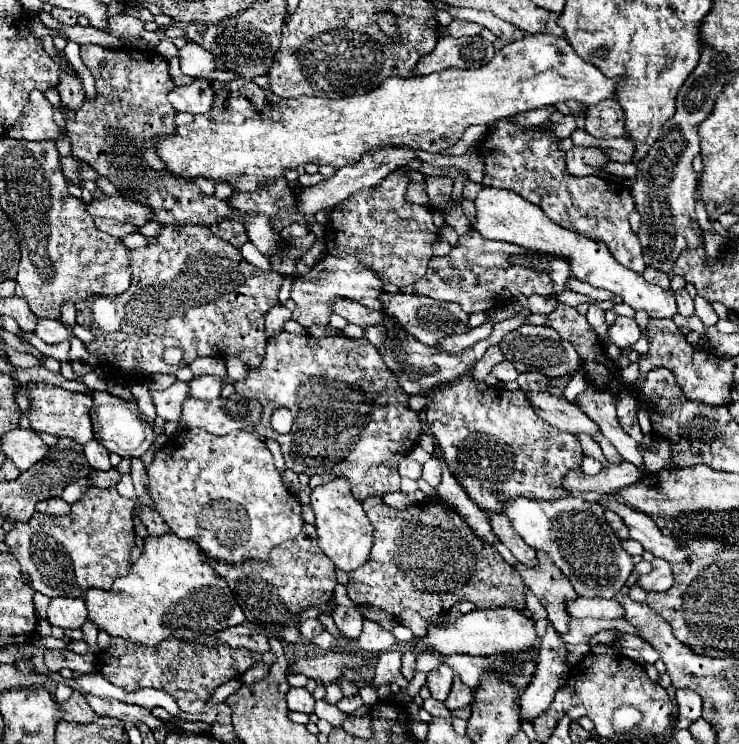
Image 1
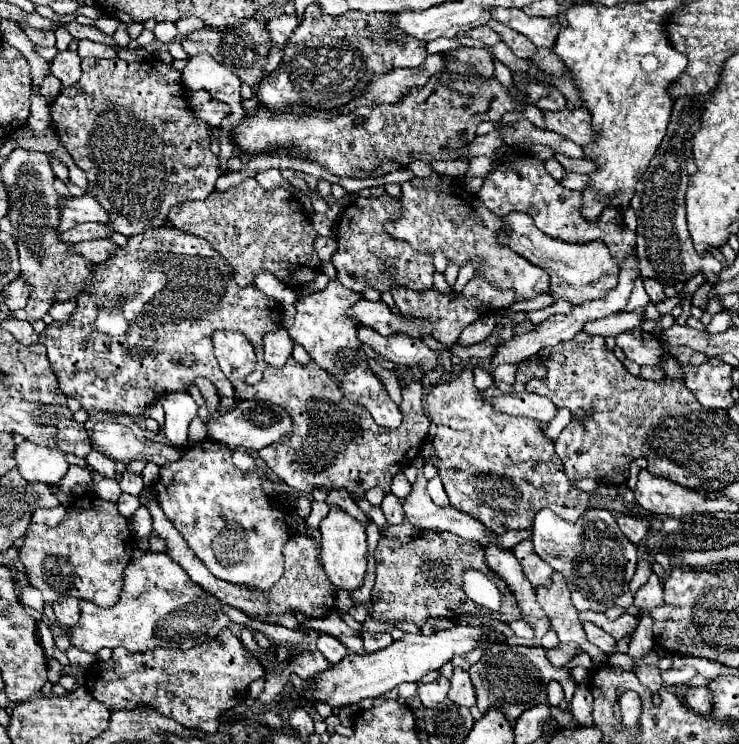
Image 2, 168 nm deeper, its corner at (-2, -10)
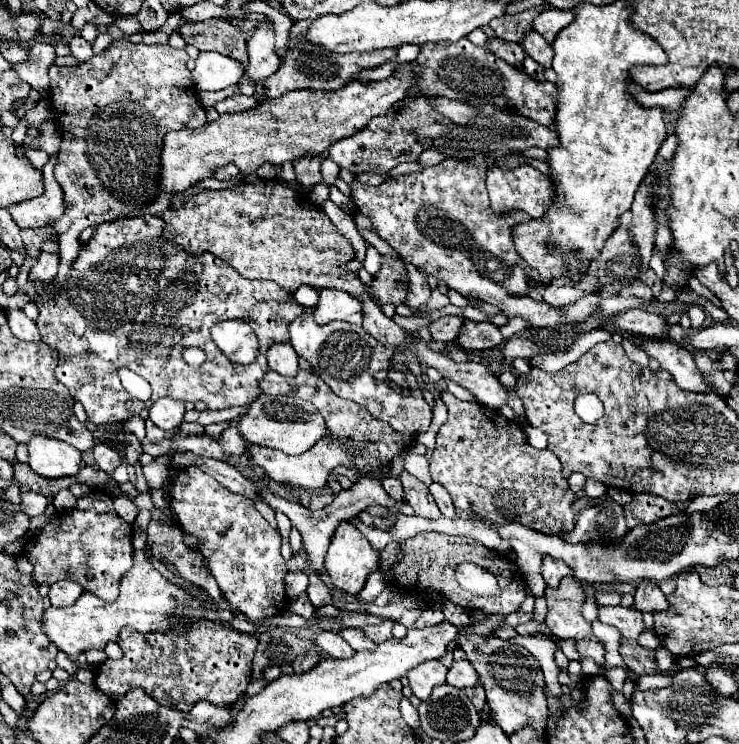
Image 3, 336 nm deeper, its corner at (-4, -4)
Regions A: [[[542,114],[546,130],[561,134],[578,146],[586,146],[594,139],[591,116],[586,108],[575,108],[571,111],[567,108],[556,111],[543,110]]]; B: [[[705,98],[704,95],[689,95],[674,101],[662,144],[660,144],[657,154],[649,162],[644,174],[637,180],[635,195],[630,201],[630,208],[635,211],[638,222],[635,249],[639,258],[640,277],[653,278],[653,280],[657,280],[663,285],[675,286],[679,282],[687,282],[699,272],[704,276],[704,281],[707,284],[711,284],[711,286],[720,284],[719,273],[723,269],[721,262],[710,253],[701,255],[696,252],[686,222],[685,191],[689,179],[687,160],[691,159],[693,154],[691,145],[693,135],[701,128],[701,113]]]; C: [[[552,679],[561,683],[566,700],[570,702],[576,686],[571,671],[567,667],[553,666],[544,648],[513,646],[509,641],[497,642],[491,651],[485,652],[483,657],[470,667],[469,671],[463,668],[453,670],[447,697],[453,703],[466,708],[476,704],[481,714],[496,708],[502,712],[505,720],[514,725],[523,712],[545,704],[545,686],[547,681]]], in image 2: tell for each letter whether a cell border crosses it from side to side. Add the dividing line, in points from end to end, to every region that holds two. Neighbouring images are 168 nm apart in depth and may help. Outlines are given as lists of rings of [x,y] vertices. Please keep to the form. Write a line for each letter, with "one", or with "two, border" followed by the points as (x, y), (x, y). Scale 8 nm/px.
A: one
B: one
C: two, border (469, 670), (470, 680), (475, 691), (476, 703)

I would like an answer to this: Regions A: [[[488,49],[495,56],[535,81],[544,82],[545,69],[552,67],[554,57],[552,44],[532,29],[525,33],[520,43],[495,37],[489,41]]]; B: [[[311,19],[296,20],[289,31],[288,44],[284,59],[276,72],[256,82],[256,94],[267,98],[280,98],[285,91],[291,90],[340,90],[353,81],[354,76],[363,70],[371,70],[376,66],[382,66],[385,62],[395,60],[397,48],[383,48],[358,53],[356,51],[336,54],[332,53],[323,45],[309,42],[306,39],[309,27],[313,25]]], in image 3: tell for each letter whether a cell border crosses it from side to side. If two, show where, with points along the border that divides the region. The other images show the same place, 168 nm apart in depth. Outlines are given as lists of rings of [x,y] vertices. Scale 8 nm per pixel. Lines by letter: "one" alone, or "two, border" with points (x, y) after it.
A: two, border (520, 43), (520, 47), (545, 68)
B: one

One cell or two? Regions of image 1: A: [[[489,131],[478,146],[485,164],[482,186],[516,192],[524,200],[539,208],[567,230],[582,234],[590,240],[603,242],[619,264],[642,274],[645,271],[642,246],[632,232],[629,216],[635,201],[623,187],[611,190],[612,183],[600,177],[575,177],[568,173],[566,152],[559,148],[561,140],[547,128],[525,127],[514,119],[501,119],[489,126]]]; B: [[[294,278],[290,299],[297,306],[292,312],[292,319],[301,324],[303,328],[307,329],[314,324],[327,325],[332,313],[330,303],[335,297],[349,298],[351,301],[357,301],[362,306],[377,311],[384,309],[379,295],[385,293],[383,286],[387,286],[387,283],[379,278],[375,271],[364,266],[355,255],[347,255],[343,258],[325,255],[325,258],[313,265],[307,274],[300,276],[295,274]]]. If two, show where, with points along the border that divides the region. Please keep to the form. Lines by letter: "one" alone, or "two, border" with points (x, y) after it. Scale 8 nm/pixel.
A: one
B: one

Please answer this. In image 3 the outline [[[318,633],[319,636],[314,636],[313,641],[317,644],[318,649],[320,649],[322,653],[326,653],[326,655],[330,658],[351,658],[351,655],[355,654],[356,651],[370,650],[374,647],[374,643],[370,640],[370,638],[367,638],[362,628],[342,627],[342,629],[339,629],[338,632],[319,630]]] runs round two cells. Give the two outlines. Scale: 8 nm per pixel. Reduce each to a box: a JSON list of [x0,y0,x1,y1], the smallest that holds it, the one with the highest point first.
[[338,627,374,650],[313,630,356,659]]

